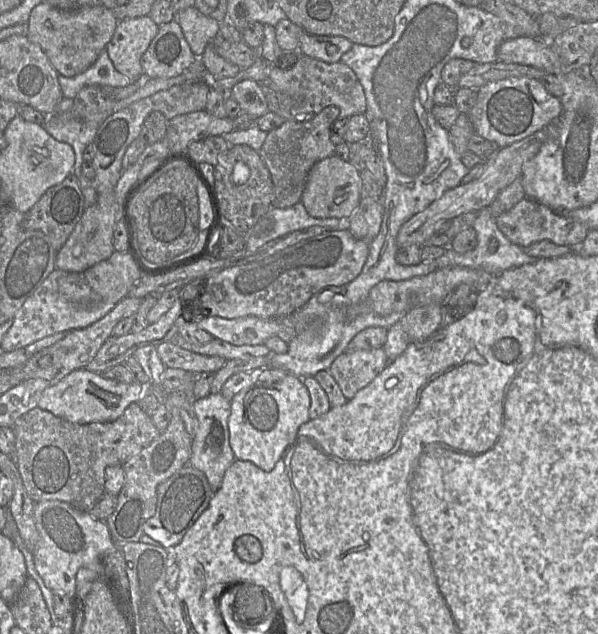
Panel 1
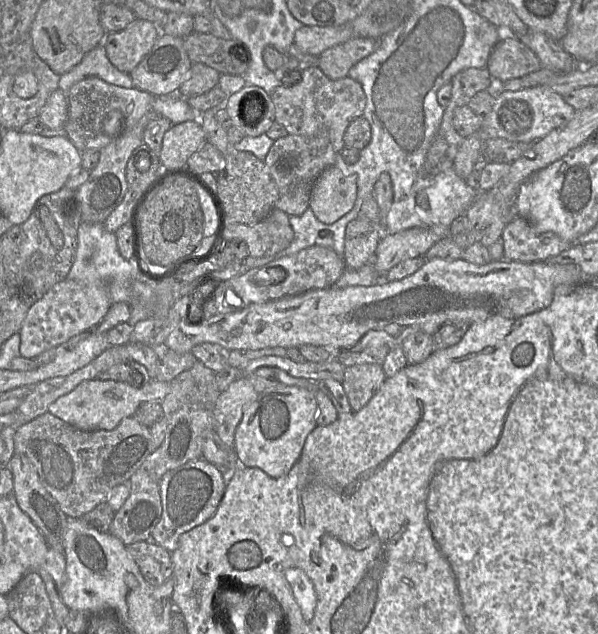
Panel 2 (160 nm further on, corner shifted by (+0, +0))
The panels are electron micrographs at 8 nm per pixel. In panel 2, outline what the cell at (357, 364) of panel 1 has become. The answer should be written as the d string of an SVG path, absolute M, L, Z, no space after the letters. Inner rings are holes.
M378 364L346 367L342 385L352 411L361 410L379 391L385 379L383 367Z

